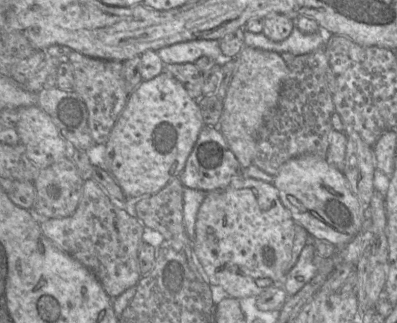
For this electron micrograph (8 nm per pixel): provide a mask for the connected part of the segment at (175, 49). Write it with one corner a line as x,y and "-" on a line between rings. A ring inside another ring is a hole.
192,40
176,43
157,51
165,65
177,63
195,63
200,57
206,56
217,63
224,62
220,48
220,40

